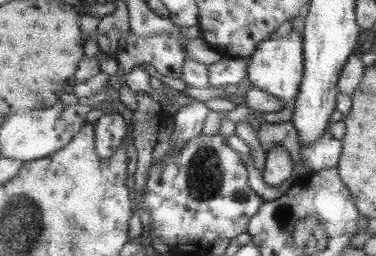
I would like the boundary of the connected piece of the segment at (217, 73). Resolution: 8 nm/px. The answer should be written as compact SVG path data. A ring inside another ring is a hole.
M223 57L219 62L208 66L210 85L213 88L239 85L245 77L248 77L249 65L249 58Z

